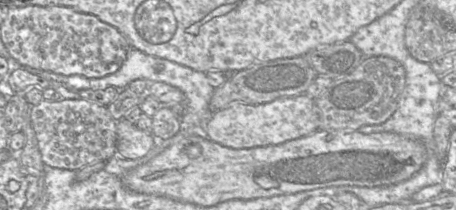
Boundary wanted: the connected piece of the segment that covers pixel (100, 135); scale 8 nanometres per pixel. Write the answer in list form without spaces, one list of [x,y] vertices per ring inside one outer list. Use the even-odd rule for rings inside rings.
[[[82,98],[43,100],[31,106],[30,122],[45,165],[76,171],[99,161],[107,162],[117,155],[117,121],[112,117],[107,106]]]

